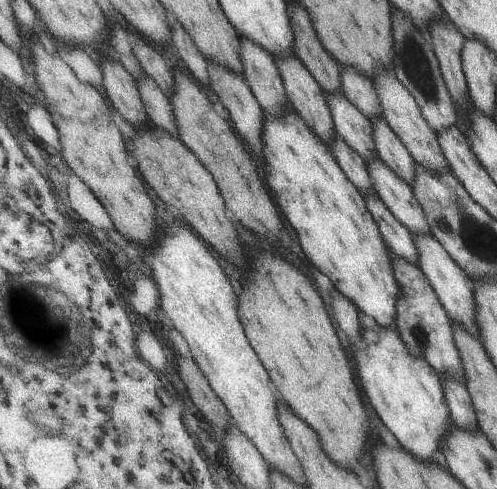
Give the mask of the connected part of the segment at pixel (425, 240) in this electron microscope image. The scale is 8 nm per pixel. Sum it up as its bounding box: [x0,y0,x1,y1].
[413,233,481,340]

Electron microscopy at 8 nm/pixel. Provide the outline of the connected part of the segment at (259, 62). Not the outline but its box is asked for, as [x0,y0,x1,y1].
[240,38,288,118]

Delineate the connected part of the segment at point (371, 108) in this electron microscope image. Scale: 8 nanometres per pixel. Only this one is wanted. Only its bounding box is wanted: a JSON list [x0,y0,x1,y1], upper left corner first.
[340,66,381,122]

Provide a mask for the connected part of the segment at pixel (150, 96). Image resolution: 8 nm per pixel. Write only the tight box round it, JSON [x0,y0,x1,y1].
[137,75,179,138]

